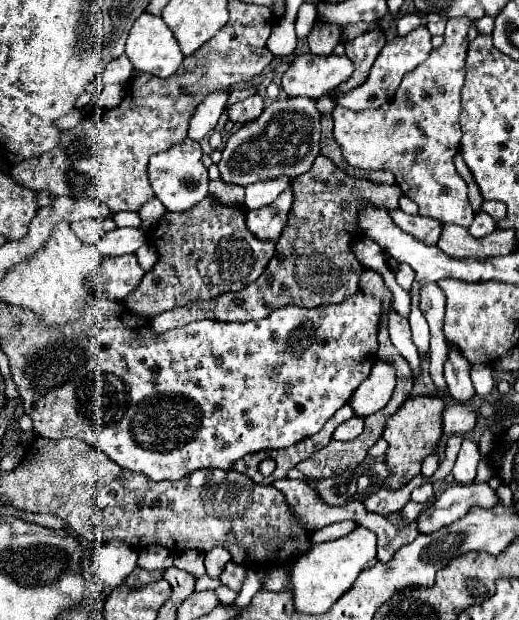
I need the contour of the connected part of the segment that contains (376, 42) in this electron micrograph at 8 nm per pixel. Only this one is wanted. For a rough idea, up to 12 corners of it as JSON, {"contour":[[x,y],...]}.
{"contour":[[379,22],[345,44],[355,72],[335,88],[349,92],[367,80],[377,54],[385,46]]}

